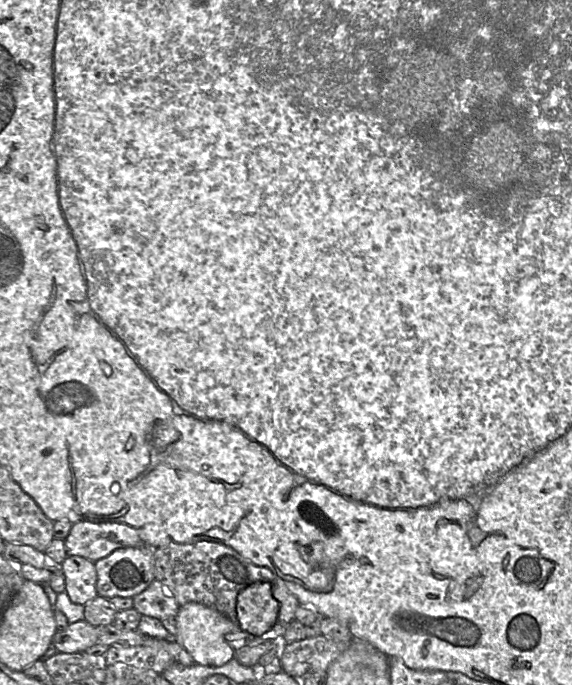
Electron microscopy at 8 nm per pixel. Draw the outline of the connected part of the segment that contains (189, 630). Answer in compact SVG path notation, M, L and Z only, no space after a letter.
M189 602L180 606L175 620L176 642L191 655L195 664L220 667L234 658L235 650L229 644L232 622L220 612L200 603Z

